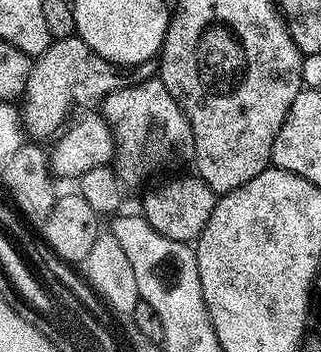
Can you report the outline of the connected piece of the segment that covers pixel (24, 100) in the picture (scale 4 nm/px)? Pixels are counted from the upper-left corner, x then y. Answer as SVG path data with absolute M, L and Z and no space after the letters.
M78 35L52 40L51 46L40 57L34 58L29 71L29 83L21 98L22 132L36 142L50 142L72 120L73 115L94 110L104 97L123 88L128 81L136 85L148 80L152 76L153 65L151 61L146 61L134 66L130 70L131 77L123 73L126 72L120 66L97 55L97 51L93 51L93 47L89 47L89 43L82 41Z

